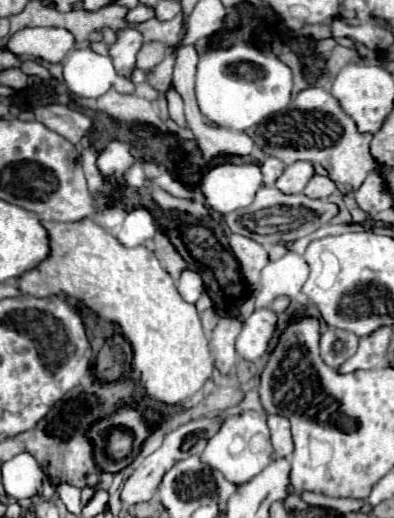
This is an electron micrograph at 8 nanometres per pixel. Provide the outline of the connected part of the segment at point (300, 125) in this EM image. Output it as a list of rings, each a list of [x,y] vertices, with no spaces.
[[[308,87],[300,91],[284,111],[270,115],[256,129],[256,145],[262,153],[280,159],[286,165],[300,159],[320,161],[328,169],[330,179],[338,185],[340,193],[356,191],[366,175],[378,167],[370,153],[370,141],[372,135],[358,133],[354,119],[346,115],[338,99],[322,87]]]

